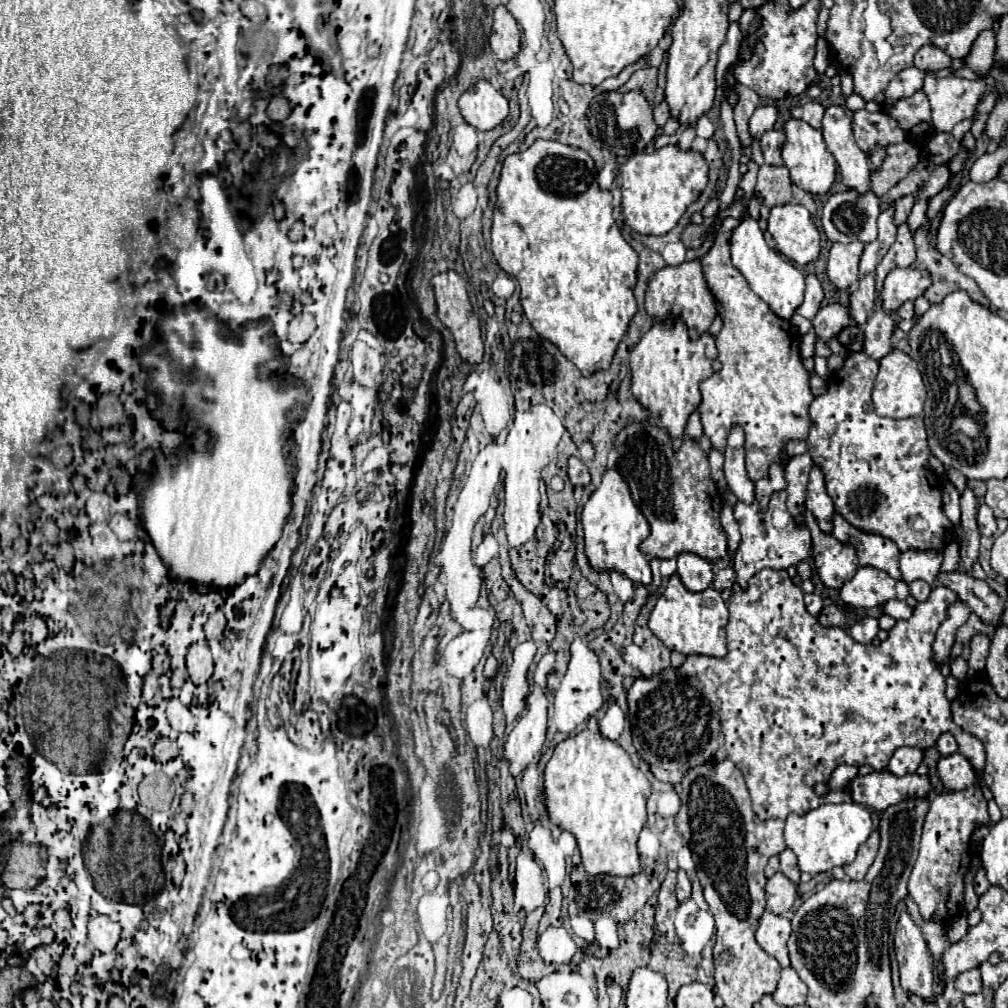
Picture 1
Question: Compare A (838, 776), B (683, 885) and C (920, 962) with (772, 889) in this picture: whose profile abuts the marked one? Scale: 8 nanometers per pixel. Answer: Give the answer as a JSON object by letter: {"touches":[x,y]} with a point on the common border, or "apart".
{"A":"apart","B":"apart","C":"apart"}

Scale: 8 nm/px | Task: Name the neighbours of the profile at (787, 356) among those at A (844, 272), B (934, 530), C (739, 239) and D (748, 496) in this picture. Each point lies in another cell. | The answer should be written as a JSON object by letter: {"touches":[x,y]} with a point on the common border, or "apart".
{"A":"apart","B":{"touches":[809,418]},"C":{"touches":[748,282]},"D":{"touches":[743,448]}}

